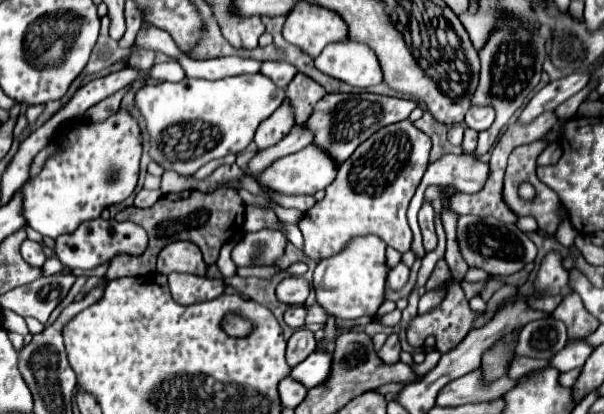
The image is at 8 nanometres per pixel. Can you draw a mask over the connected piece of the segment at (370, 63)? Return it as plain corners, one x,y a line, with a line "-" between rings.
351,40
325,46
325,50
315,58
315,66
323,74
357,88
383,82
383,72
375,52
369,50
367,44

